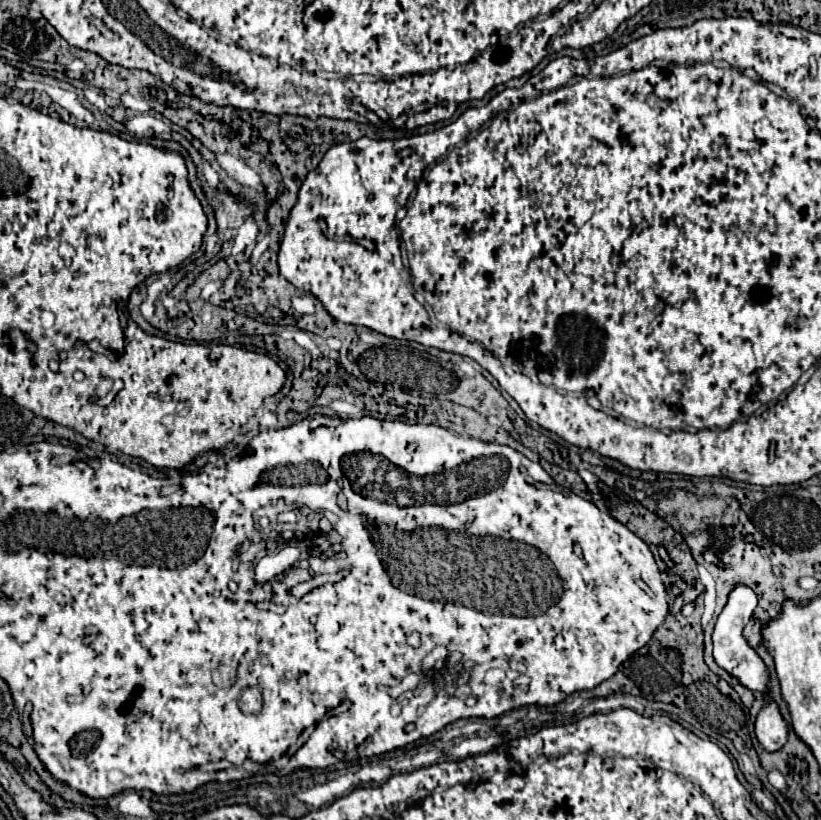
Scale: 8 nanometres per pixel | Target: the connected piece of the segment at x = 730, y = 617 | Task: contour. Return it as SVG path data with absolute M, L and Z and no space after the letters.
M742 583L734 585L734 589L728 593L728 601L726 601L722 613L716 619L716 627L714 627L714 635L712 635L714 659L716 659L716 663L722 669L726 669L730 675L734 675L744 687L748 687L752 691L768 693L768 671L766 671L766 665L762 663L762 659L756 655L756 651L742 637L742 629L750 621L756 605L758 605L756 593L750 587L746 587Z

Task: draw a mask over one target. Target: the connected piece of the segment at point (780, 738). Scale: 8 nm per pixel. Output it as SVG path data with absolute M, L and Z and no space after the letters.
M766 699L766 707L756 717L754 733L760 741L760 745L770 753L780 751L786 743L786 735L788 735L786 723L778 711L778 705L772 703L770 699Z

